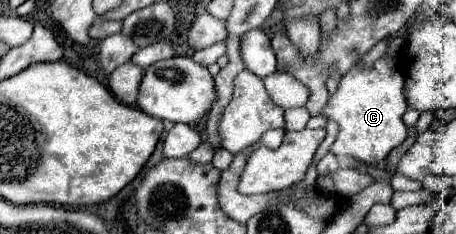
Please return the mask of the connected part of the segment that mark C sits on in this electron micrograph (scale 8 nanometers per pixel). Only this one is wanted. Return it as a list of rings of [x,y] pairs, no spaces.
[[[388,55],[374,61],[372,67],[352,67],[342,79],[328,105],[322,109],[326,119],[338,123],[338,135],[332,145],[334,155],[350,155],[364,163],[380,163],[396,145],[408,137],[408,129],[402,121],[406,111],[404,75],[396,71],[396,61]]]

